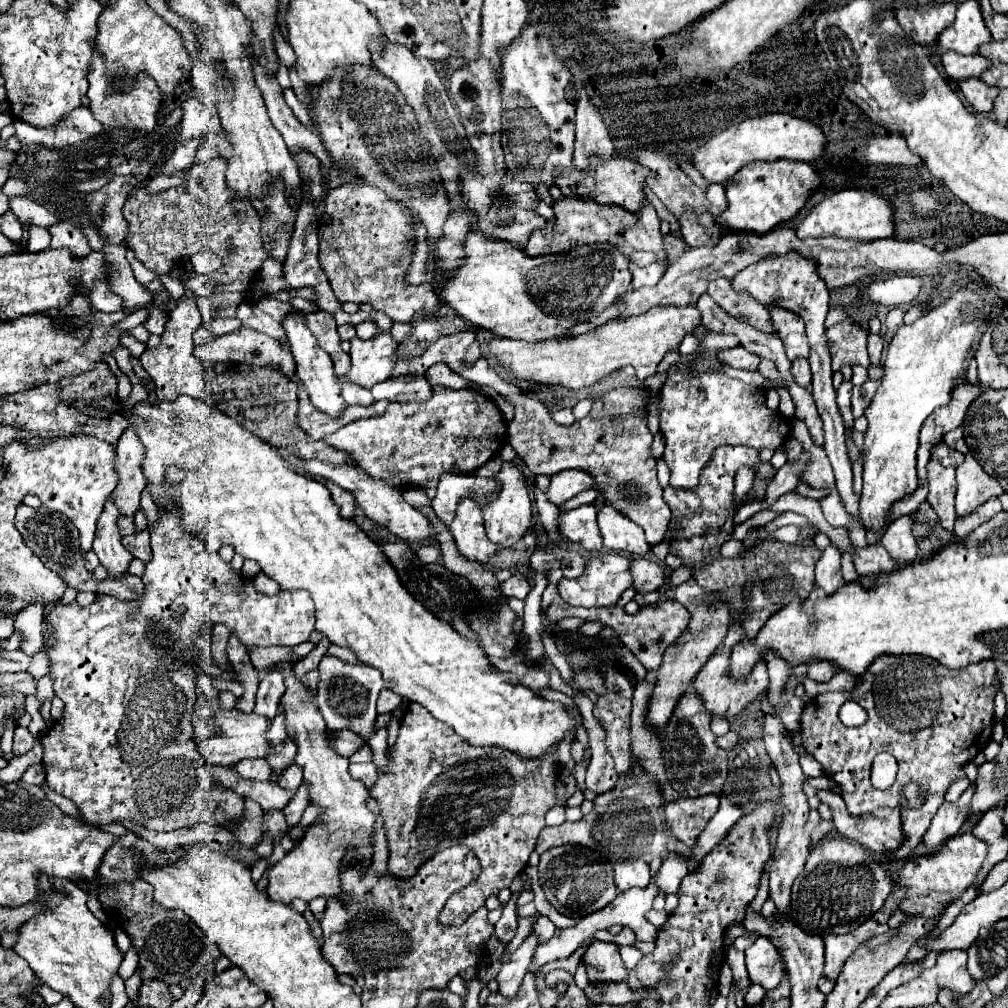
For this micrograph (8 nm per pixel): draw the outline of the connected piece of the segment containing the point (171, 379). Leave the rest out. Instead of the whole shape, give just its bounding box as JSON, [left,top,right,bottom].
[141,290,209,402]

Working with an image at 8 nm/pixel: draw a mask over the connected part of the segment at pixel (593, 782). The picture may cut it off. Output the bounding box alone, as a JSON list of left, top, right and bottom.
[575,696,617,794]

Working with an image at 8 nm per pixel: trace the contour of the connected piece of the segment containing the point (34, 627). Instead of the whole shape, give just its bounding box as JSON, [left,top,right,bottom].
[15,603,43,654]

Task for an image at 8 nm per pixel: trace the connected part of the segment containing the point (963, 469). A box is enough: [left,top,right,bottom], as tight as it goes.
[957,454,1003,518]

